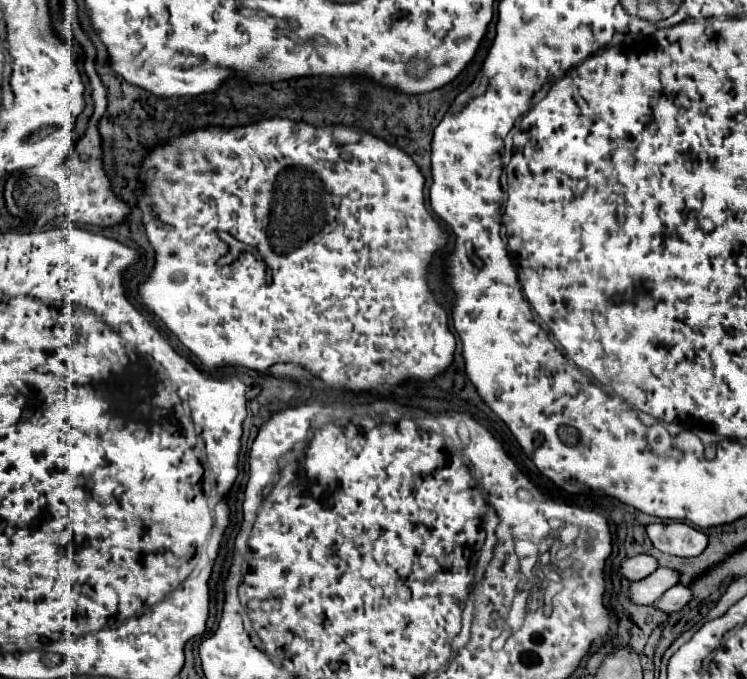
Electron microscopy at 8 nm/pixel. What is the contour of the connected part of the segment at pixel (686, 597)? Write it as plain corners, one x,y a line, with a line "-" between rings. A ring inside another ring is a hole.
678,584
678,586
666,590
666,596
658,598
658,602
654,602
654,604
660,610
670,614
670,612
680,612
690,600
692,600
692,590
688,586
684,586
684,584

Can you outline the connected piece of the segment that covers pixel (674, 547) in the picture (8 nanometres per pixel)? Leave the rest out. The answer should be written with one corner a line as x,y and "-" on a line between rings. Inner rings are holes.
658,522
646,526
646,532
660,552
668,552
674,556
698,556
708,546
706,534
688,526
686,522

